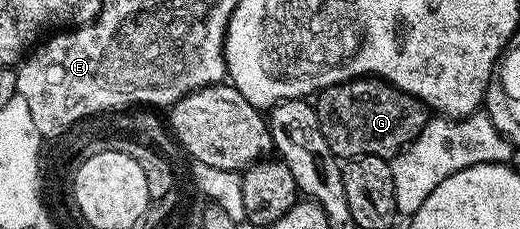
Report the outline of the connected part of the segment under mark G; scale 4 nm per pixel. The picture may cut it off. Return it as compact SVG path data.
M367 76L341 82L321 91L316 98L318 119L328 148L342 160L371 154L390 160L420 133L428 121L427 107L419 98L397 90L391 82Z

